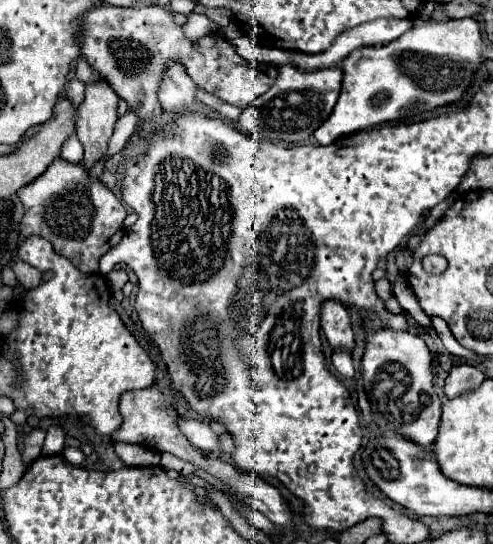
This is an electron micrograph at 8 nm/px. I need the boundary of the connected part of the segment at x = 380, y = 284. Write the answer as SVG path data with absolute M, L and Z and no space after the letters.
M381 278L375 282L375 290L377 290L377 296L383 301L387 301L391 294L393 296L393 290L391 290L391 282L387 278Z

